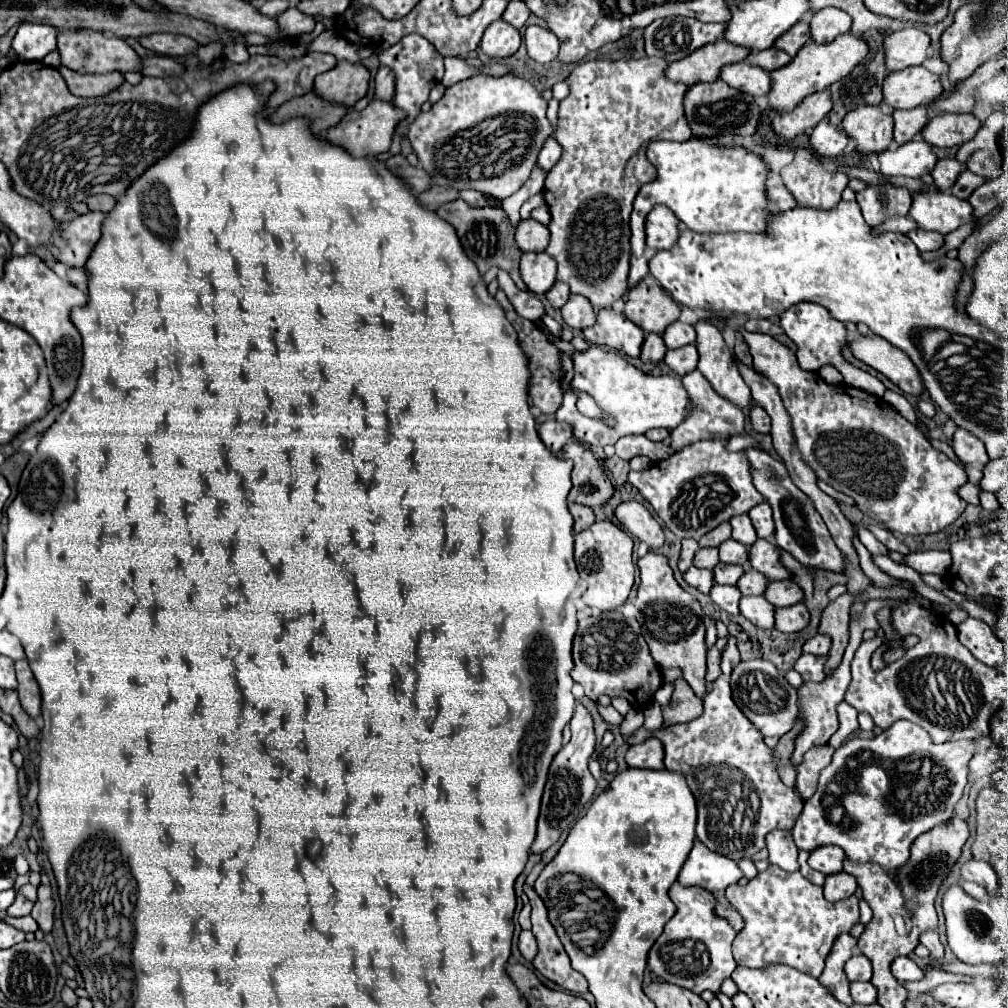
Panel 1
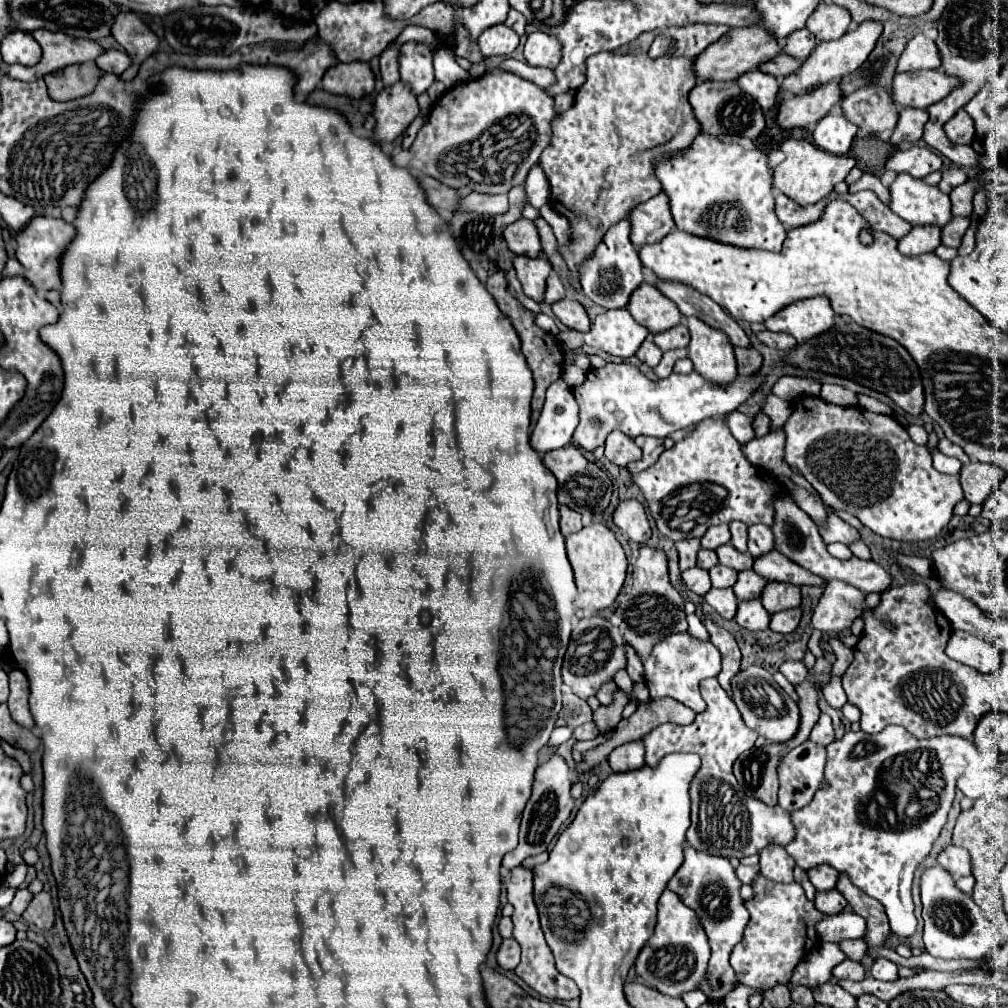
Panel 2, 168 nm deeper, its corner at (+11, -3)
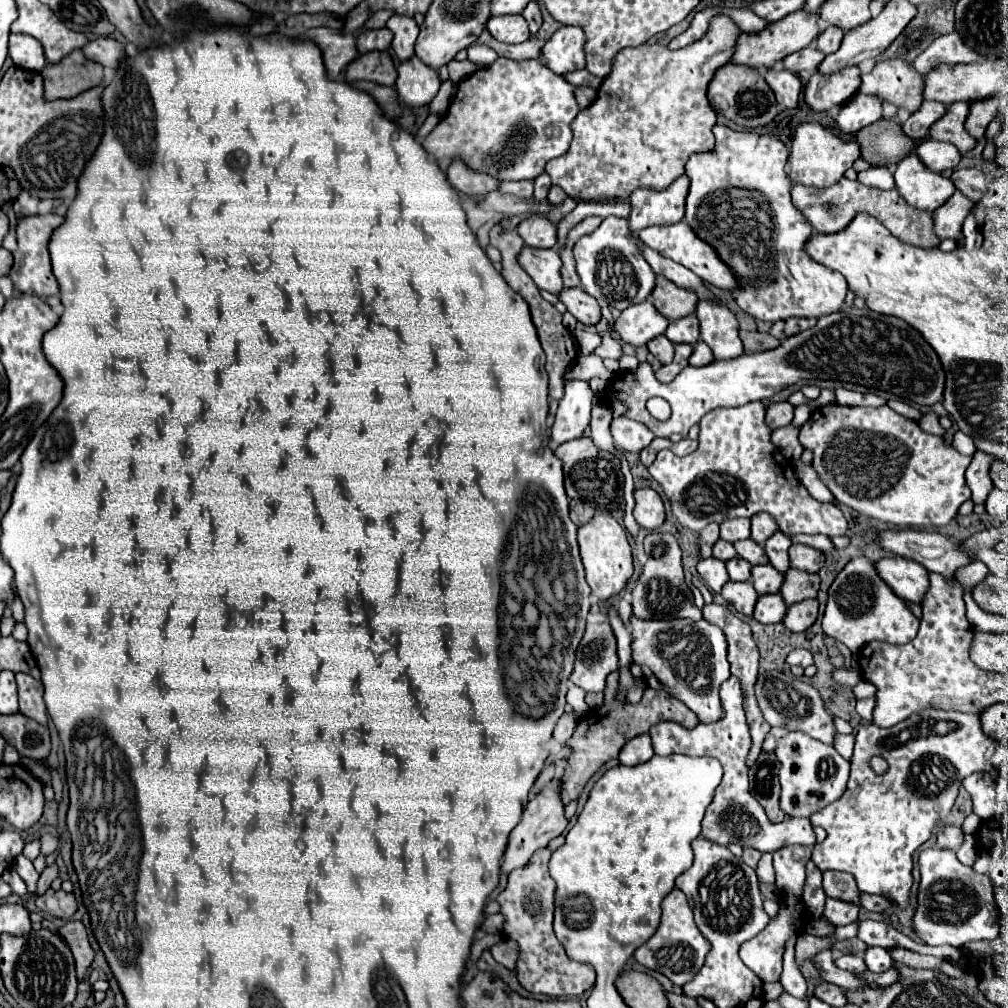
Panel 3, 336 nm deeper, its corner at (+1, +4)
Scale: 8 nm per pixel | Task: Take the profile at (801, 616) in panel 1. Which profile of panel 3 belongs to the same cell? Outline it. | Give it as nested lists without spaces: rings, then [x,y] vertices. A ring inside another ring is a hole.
[[[808,599],[808,601],[800,601],[788,607],[788,613],[784,617],[784,625],[790,631],[806,631],[818,615],[818,601],[816,599]]]

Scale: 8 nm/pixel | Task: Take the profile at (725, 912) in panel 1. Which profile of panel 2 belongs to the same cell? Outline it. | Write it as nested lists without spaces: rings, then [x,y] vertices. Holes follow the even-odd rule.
[[[690,846],[684,848],[684,864],[678,868],[678,872],[668,882],[668,888],[680,896],[680,900],[698,912],[698,922],[702,924],[710,948],[712,958],[708,962],[706,980],[702,980],[702,990],[708,1000],[722,1000],[730,990],[738,986],[738,978],[728,964],[732,948],[742,940],[742,932],[750,920],[750,914],[746,912],[744,900],[740,898],[740,886],[742,882],[736,878],[732,864],[722,856],[712,856],[706,852],[698,852]]]

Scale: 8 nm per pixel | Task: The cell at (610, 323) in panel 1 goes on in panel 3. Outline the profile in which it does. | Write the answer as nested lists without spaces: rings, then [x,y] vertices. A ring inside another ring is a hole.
[[[650,299],[638,305],[630,305],[614,321],[614,331],[618,333],[618,337],[634,347],[646,345],[650,339],[662,335],[666,327],[668,319],[654,309]]]

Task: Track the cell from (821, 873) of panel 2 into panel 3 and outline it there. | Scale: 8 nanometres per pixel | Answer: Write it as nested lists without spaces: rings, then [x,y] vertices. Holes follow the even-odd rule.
[[[824,871],[824,891],[828,897],[844,899],[858,903],[858,887],[856,879],[842,871]]]

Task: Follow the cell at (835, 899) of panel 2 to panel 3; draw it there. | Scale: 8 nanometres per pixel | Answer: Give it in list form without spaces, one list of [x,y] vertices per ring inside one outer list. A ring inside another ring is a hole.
[[[828,899],[826,907],[824,907],[824,917],[832,923],[832,925],[848,925],[854,923],[858,919],[858,905],[850,903],[850,901],[840,901],[840,899]]]

